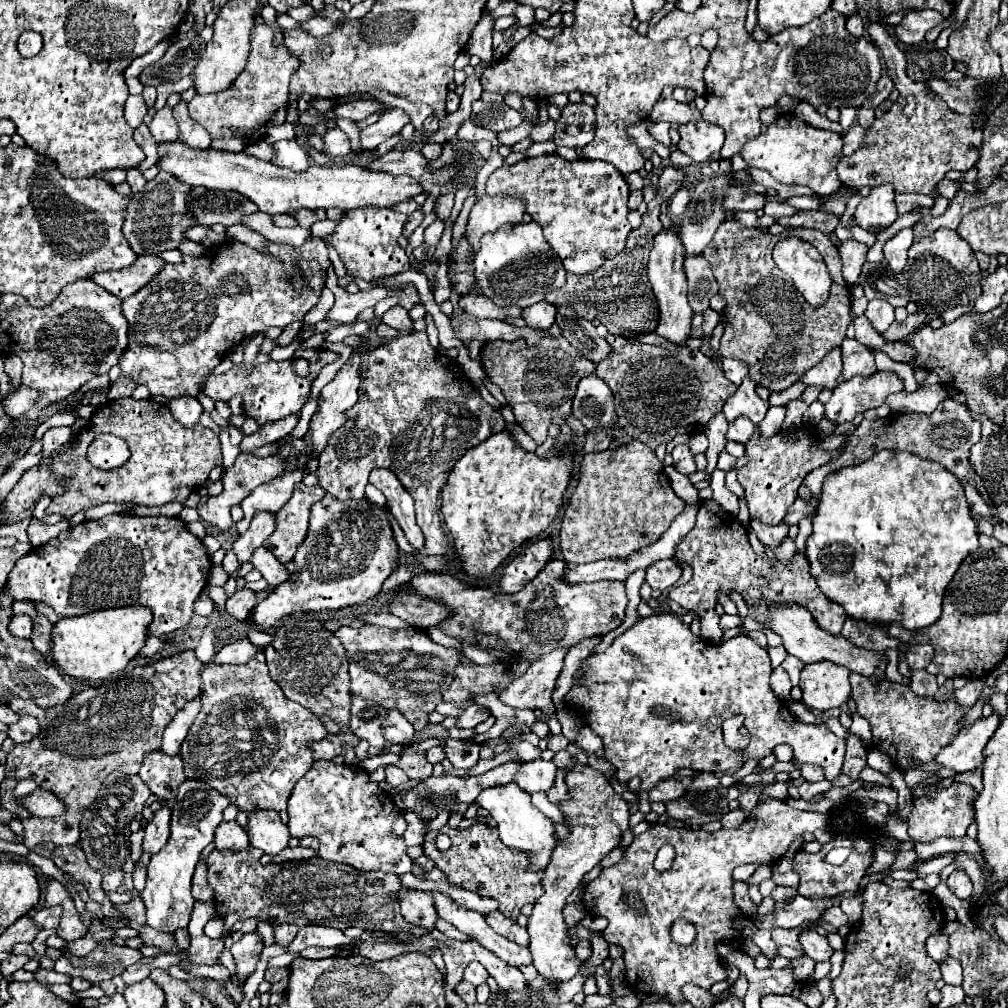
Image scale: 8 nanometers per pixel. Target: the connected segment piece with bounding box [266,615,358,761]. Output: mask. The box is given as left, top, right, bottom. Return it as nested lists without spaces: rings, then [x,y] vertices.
[[[308,615],[292,617],[284,625],[296,625],[294,629],[280,627],[272,639],[270,645],[266,645],[266,661],[270,667],[270,677],[280,685],[286,699],[298,701],[300,705],[314,711],[314,715],[328,715],[334,721],[342,723],[340,735],[328,735],[326,739],[312,745],[314,761],[318,759],[334,759],[336,755],[344,753],[342,745],[354,747],[358,743],[358,737],[352,737],[348,733],[348,721],[350,721],[350,675],[348,675],[348,657],[346,649],[340,643],[340,639],[332,633],[322,629],[322,619],[314,619]]]

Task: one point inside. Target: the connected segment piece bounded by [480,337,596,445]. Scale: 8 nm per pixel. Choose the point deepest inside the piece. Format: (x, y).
(539, 382)

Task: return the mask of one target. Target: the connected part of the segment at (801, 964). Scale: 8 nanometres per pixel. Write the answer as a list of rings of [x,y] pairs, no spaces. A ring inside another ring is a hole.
[[[798,957],[798,959],[792,959],[790,963],[793,968],[794,979],[797,982],[808,981],[812,977],[816,963],[810,957]]]

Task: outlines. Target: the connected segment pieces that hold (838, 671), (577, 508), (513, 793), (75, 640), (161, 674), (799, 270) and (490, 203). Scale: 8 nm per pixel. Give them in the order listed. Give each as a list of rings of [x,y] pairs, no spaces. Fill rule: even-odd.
[[[820,661],[806,665],[800,675],[800,687],[804,691],[802,701],[808,707],[816,707],[822,711],[842,707],[850,701],[850,671],[832,665],[830,661]]]
[[[630,441],[600,453],[588,453],[580,467],[578,487],[562,517],[562,555],[566,562],[574,564],[626,559],[656,543],[684,505],[664,475],[664,463],[648,445]]]
[[[516,783],[508,785],[498,785],[494,789],[484,789],[478,799],[476,799],[498,823],[496,829],[500,833],[500,839],[506,847],[512,847],[516,851],[530,853],[530,863],[528,869],[532,871],[544,871],[550,863],[550,853],[556,845],[556,833],[554,833],[554,823],[550,817],[546,817],[542,811],[538,811],[530,803],[530,795],[524,793]]]
[[[118,607],[60,619],[52,629],[52,659],[74,679],[106,679],[124,669],[144,647],[152,613],[146,607]]]
[[[182,651],[132,671],[120,671],[98,687],[72,693],[64,705],[52,709],[42,709],[34,701],[10,697],[10,709],[20,717],[36,717],[40,733],[28,743],[14,745],[8,753],[6,777],[16,781],[34,779],[38,787],[52,791],[66,805],[66,813],[56,819],[38,819],[32,815],[24,819],[24,845],[32,849],[38,843],[78,843],[80,819],[94,803],[106,775],[112,771],[122,771],[126,775],[138,773],[144,755],[160,747],[166,725],[188,701],[200,695],[200,673],[194,651]]]
[[[786,237],[778,241],[774,249],[774,261],[778,263],[778,269],[794,281],[794,287],[812,307],[826,303],[832,279],[824,259],[810,243],[796,237]]]
[[[488,197],[476,201],[468,219],[468,241],[474,251],[478,251],[480,237],[486,233],[494,233],[504,223],[520,223],[524,217],[524,201],[520,197]]]

